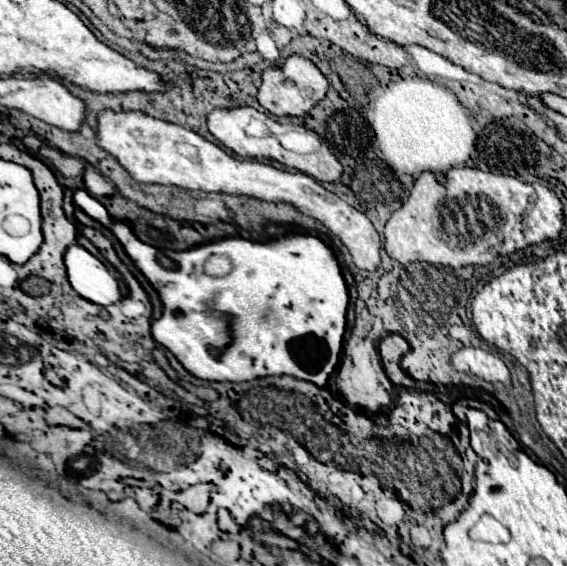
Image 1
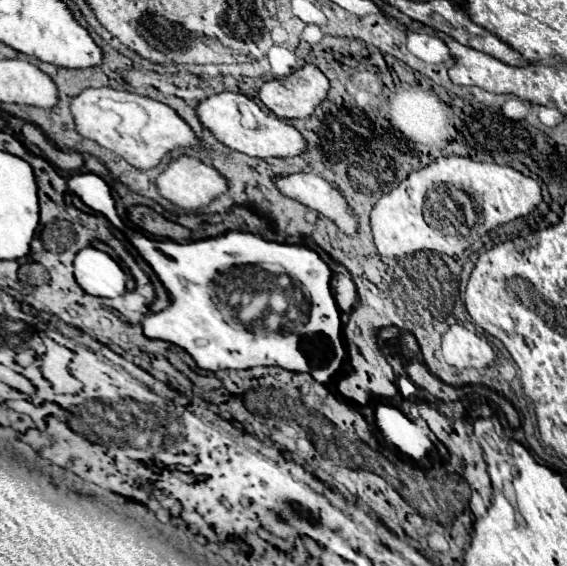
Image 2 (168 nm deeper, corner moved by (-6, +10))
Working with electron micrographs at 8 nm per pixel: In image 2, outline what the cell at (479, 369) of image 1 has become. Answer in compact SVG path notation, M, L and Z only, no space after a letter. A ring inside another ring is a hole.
M450 326L442 336L442 352L454 368L488 368L496 362L496 354L486 338L476 336L464 326Z

